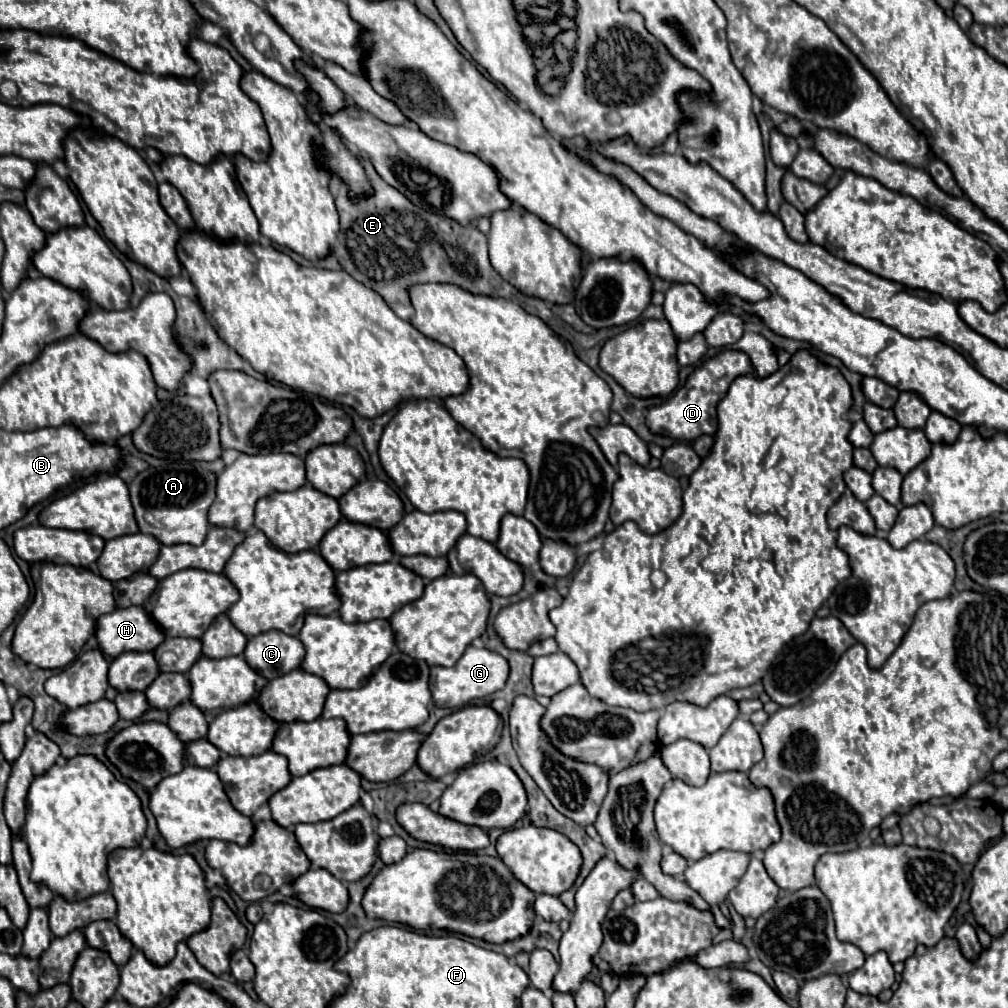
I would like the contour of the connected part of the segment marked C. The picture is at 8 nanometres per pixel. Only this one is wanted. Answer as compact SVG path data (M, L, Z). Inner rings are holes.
M266 631L248 639L244 649L246 663L264 679L272 681L280 675L298 669L302 663L304 647L298 637L282 631Z

